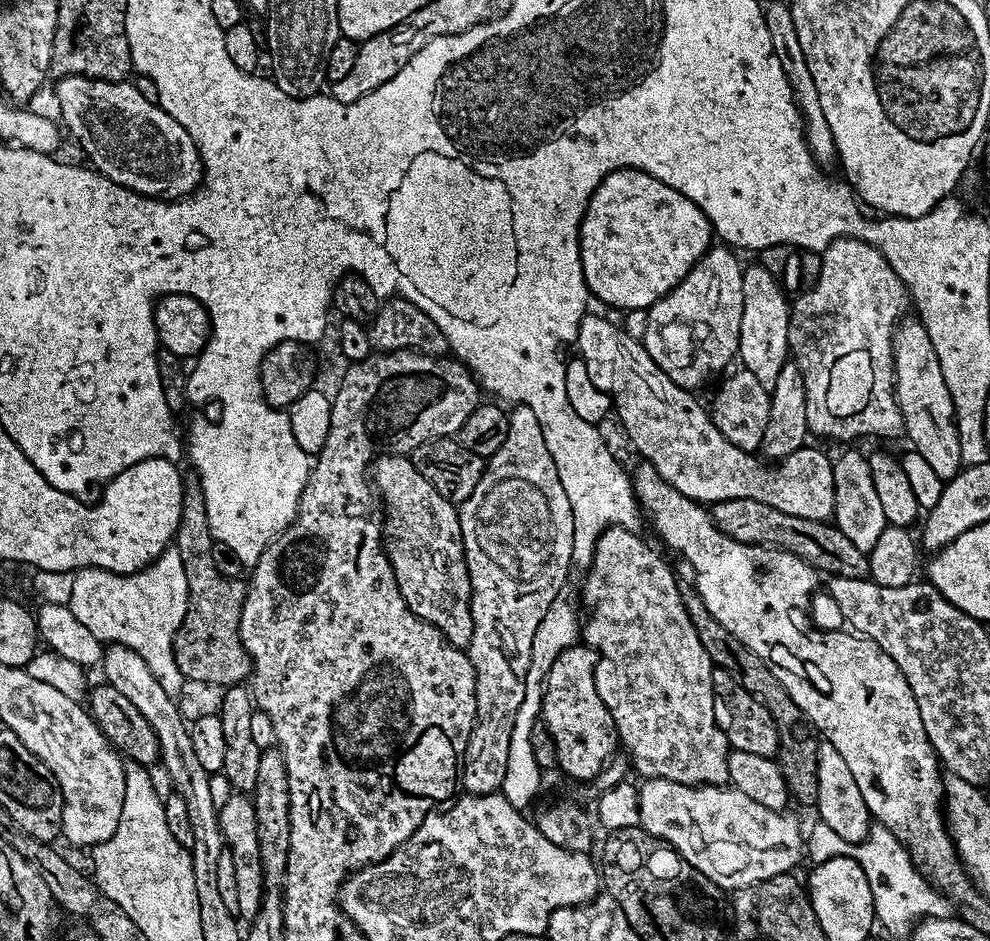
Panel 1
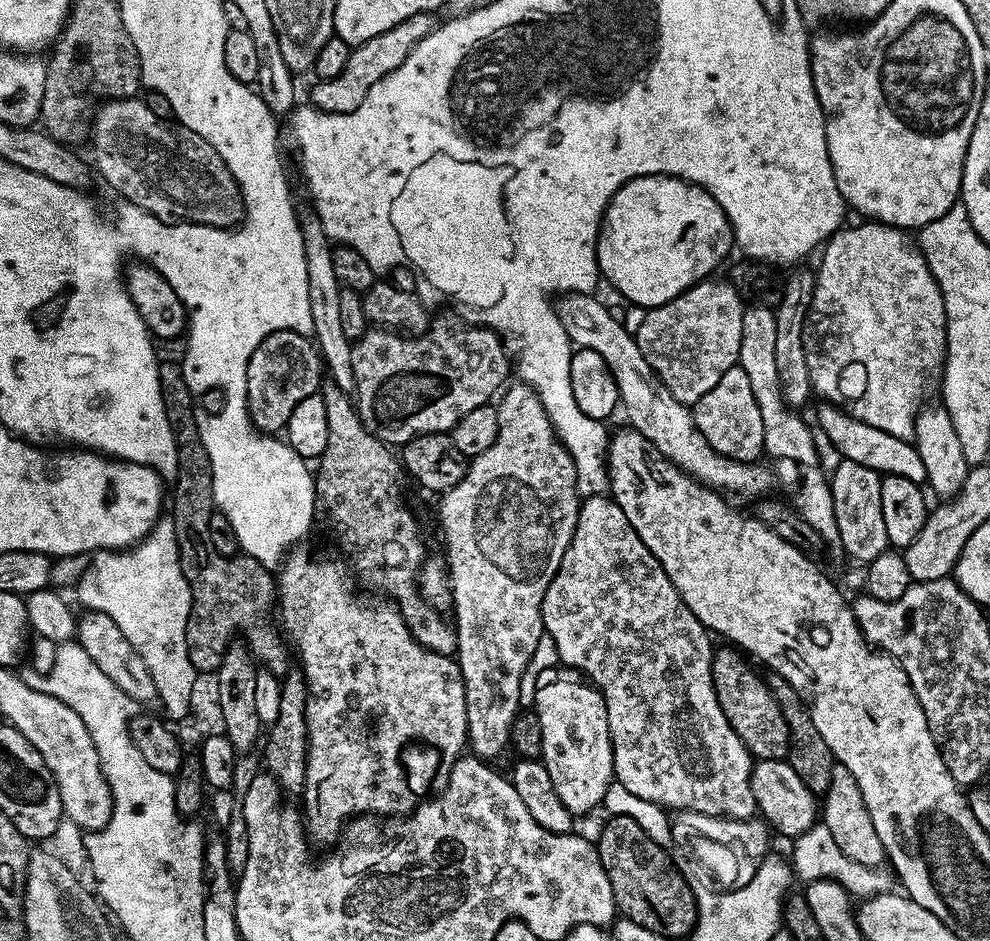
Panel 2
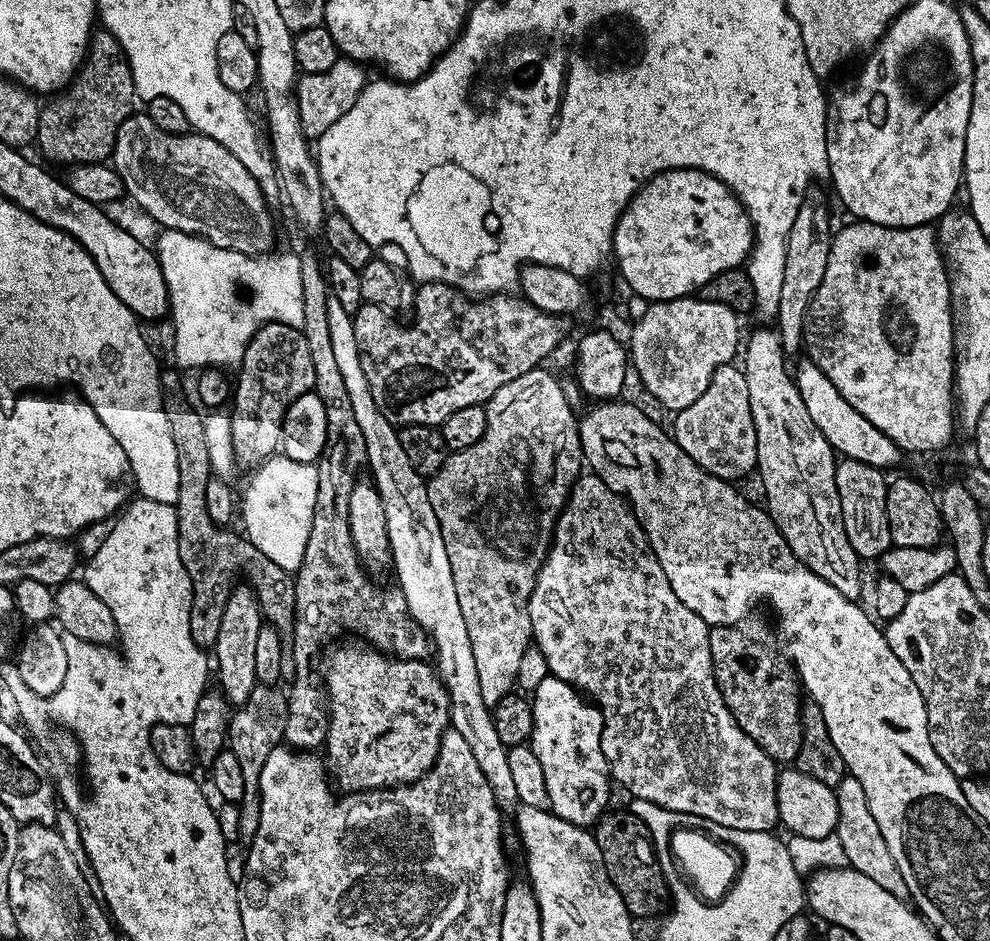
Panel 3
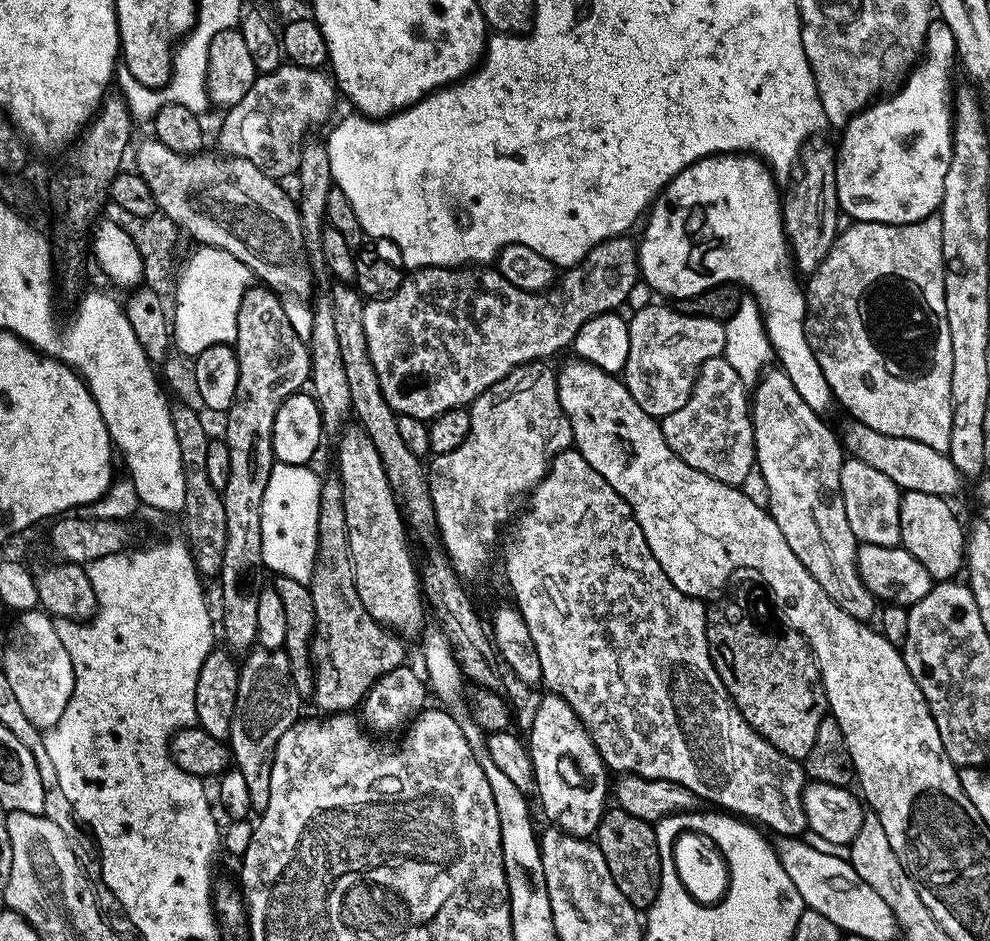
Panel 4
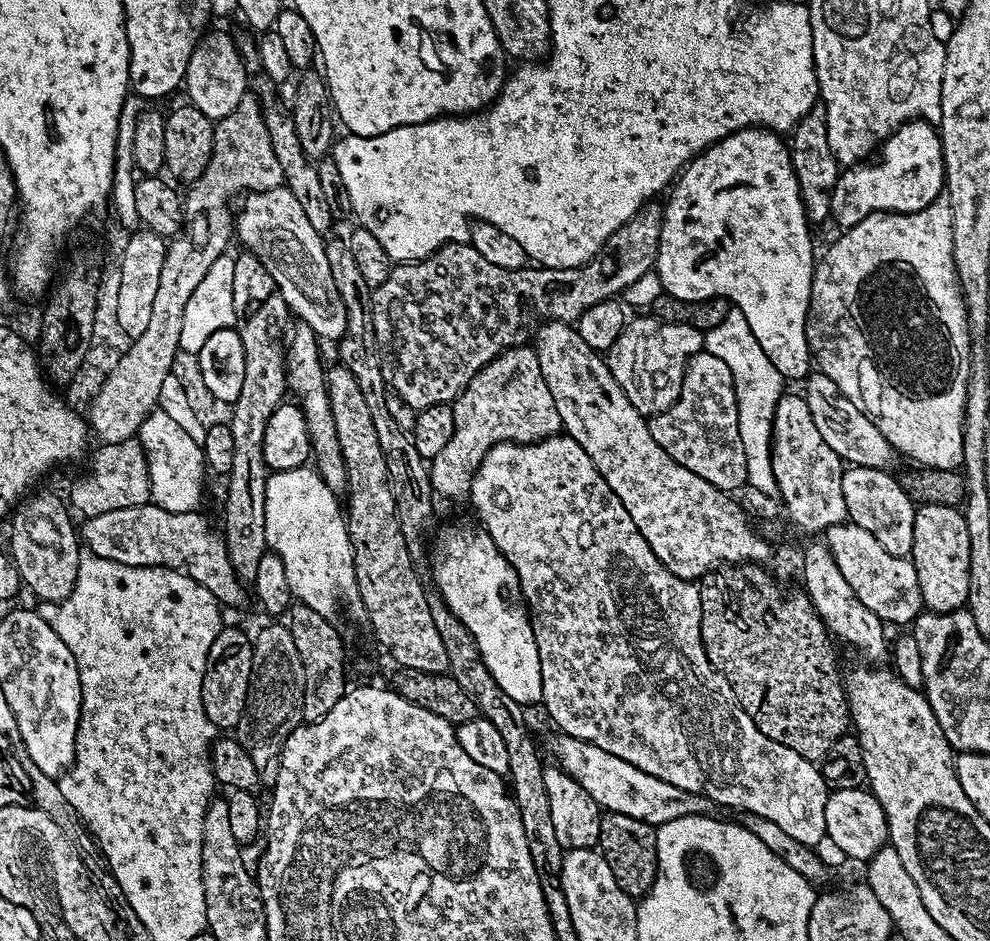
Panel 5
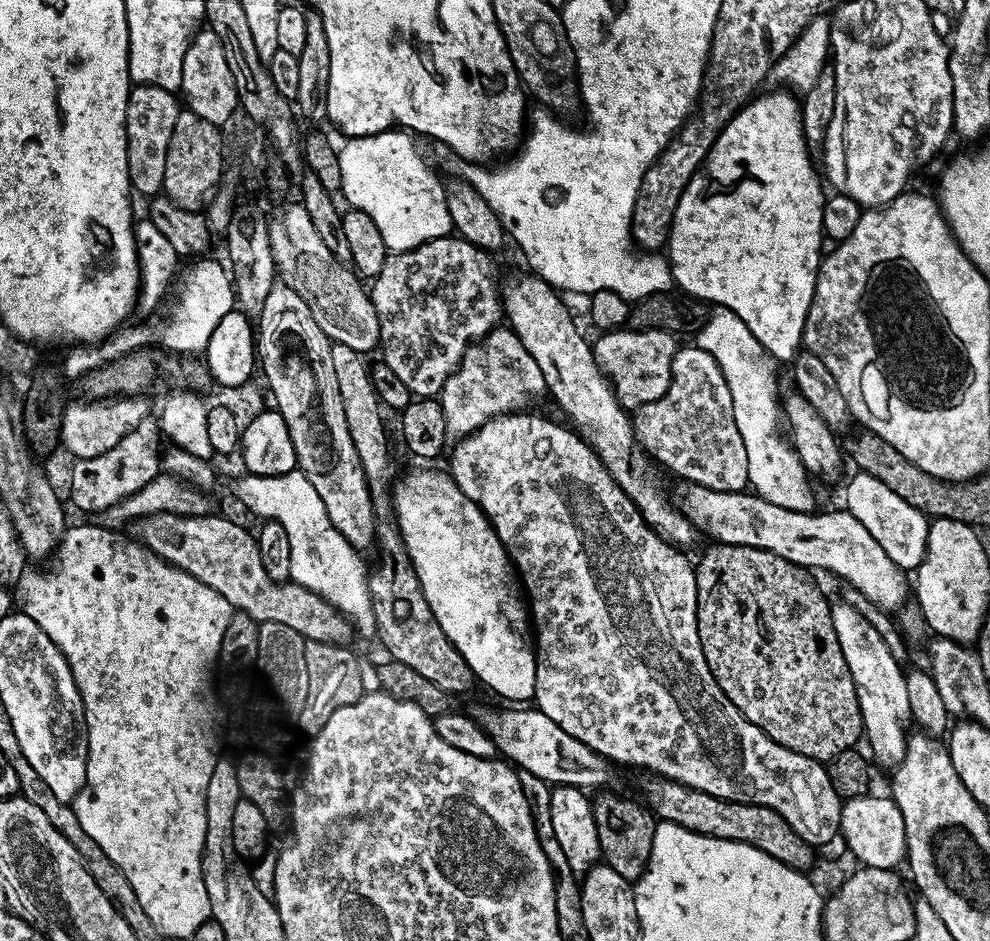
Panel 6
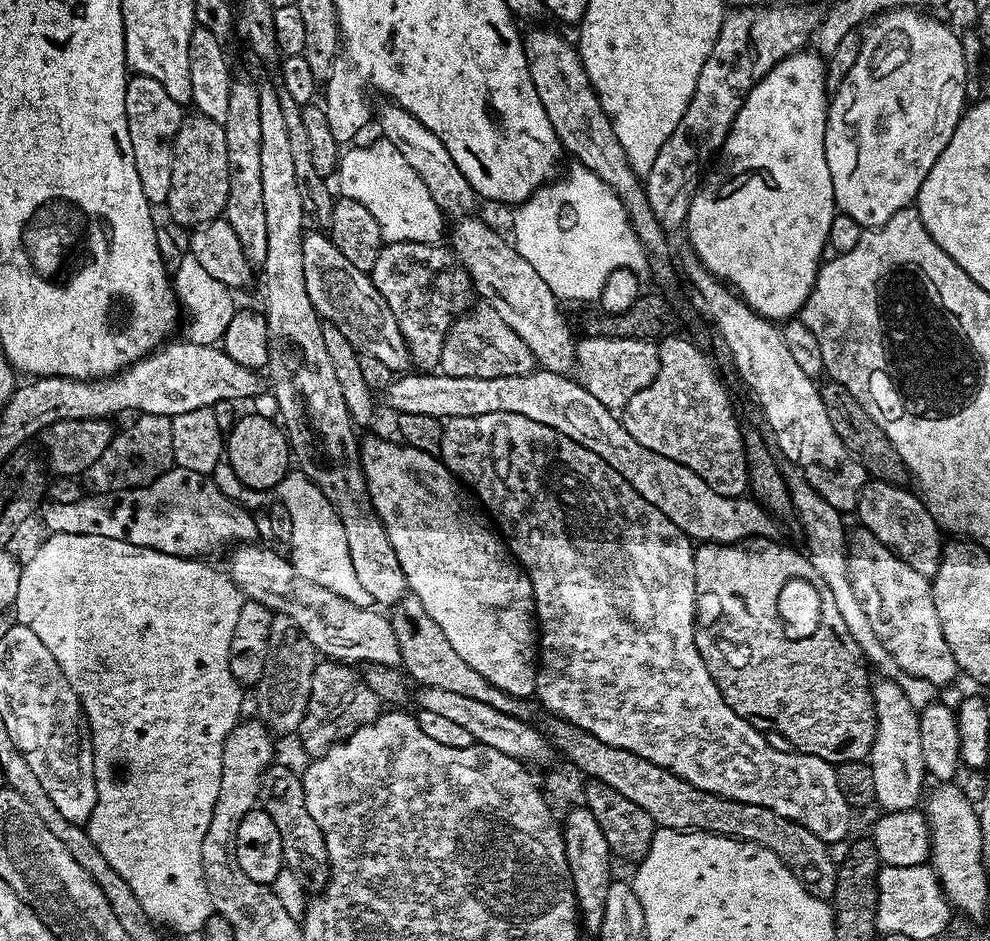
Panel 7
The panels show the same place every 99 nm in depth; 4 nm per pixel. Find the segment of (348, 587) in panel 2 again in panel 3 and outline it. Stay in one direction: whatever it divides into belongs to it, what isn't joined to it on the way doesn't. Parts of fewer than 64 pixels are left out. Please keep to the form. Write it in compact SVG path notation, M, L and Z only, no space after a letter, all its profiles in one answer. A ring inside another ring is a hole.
M363 642L352 643L356 644L344 644L334 649L332 657L330 652L322 676L328 702L327 771L334 777L335 787L344 794L412 784L432 769L440 753L442 738L449 731L448 691L431 663L397 660Z

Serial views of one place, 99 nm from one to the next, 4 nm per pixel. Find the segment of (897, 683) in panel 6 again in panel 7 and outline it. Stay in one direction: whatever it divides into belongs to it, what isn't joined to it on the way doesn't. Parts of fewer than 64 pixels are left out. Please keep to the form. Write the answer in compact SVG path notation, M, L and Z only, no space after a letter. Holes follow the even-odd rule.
M883 678L872 685L872 701L876 707L876 737L872 743L870 763L874 770L874 794L876 804L889 812L906 812L917 807L925 795L924 759L922 758L922 730L920 713L894 686Z

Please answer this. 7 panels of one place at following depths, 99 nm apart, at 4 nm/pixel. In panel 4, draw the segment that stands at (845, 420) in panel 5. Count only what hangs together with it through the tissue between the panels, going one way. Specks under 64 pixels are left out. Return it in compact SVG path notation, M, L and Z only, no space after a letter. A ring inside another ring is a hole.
M850 420L847 423L844 434L842 432L840 436L845 451L853 459L866 462L868 466L873 466L874 470L881 471L900 491L950 498L959 488L962 474L947 453L934 450L932 446L925 443L915 442L914 439L884 435L860 421Z

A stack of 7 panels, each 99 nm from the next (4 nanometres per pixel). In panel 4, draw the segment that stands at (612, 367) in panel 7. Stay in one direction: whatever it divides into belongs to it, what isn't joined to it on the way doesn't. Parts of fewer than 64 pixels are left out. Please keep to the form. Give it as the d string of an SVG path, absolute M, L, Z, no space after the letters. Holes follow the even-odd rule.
M648 304L637 310L628 320L630 330L630 354L626 358L626 366L622 373L624 385L630 390L634 402L646 414L663 418L674 414L674 410L686 406L686 398L690 398L696 376L700 372L702 362L721 355L729 333L721 321L705 316L691 316L685 312L677 312L675 307L664 304Z

